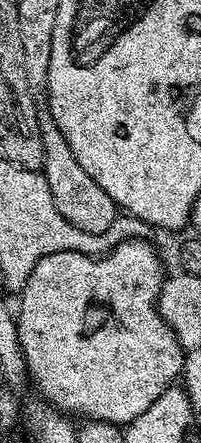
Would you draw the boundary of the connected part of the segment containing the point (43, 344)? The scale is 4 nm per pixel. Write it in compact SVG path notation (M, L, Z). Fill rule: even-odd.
M132 239L122 241L114 249L95 256L90 253L74 253L73 251L61 251L53 255L45 255L33 267L33 275L25 283L21 296L18 298L17 305L17 324L19 327L19 342L21 351L25 355L27 364L27 376L30 384L35 384L39 388L39 393L48 406L54 407L64 415L76 413L79 419L89 421L104 421L109 425L126 427L137 415L141 415L157 399L157 395L164 393L166 389L172 388L176 384L177 378L183 371L183 358L185 350L177 339L177 335L167 326L165 319L158 311L159 292L165 280L163 265L159 262L159 257L155 254L155 249L151 246L152 242L147 239Z

